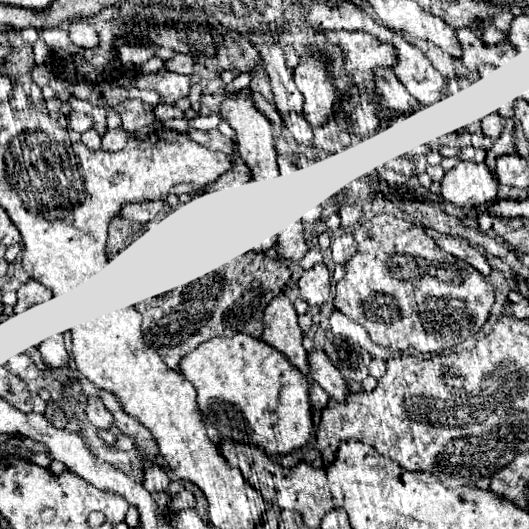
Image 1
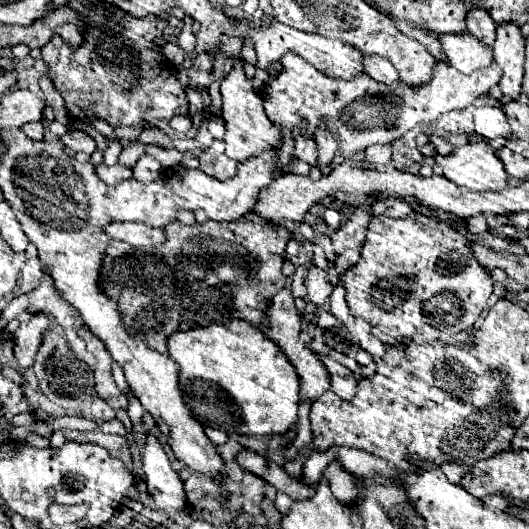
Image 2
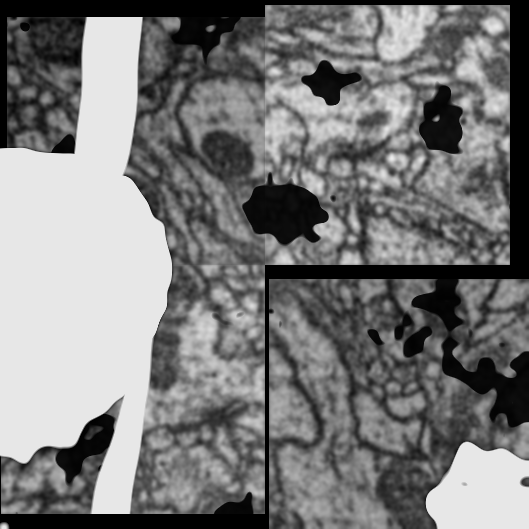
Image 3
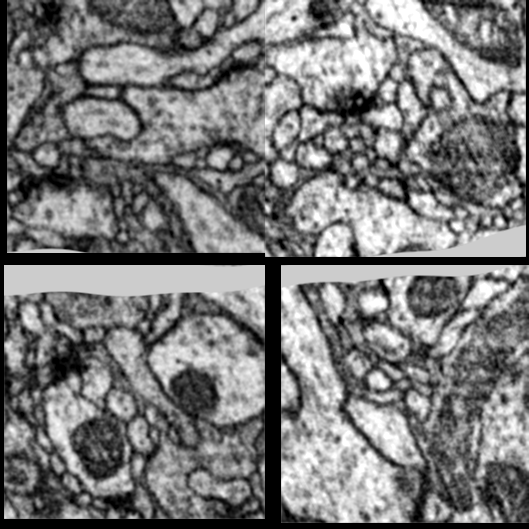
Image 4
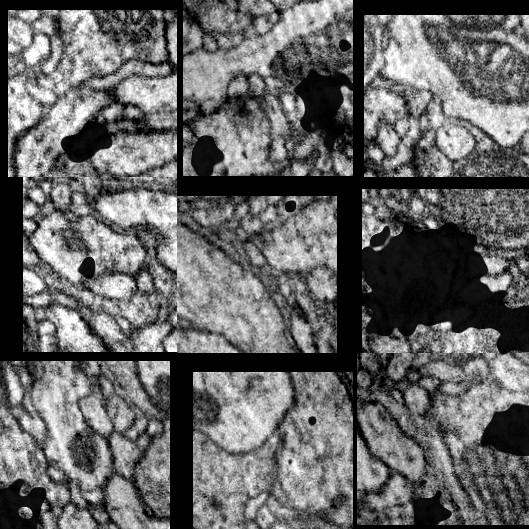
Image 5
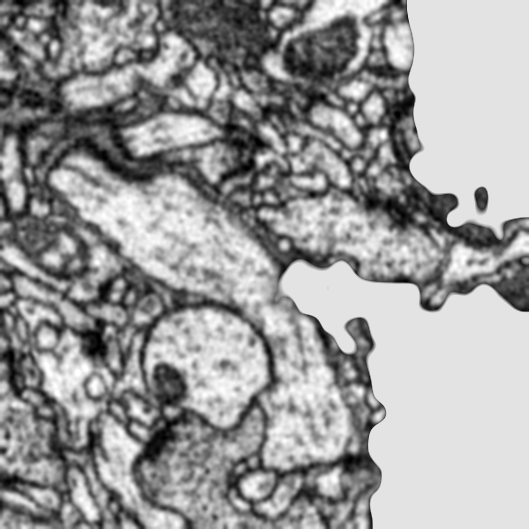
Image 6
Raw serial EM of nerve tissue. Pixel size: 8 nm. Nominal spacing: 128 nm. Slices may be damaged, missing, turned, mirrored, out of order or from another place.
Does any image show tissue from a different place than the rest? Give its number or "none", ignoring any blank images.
none

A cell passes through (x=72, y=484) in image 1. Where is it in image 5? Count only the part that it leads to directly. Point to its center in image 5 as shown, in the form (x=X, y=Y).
(x=59, y=385)

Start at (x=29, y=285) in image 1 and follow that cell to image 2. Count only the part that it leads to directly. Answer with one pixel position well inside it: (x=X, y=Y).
(x=27, y=339)

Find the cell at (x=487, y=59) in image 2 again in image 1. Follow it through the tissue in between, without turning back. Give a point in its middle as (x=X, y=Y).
(x=403, y=16)

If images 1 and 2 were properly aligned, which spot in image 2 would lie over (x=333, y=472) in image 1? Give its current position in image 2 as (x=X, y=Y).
(x=323, y=454)

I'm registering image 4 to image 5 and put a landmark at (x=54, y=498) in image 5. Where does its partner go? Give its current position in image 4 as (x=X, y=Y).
(x=66, y=487)

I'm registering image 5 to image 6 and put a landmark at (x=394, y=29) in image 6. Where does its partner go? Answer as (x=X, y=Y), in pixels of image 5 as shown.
(x=405, y=44)

